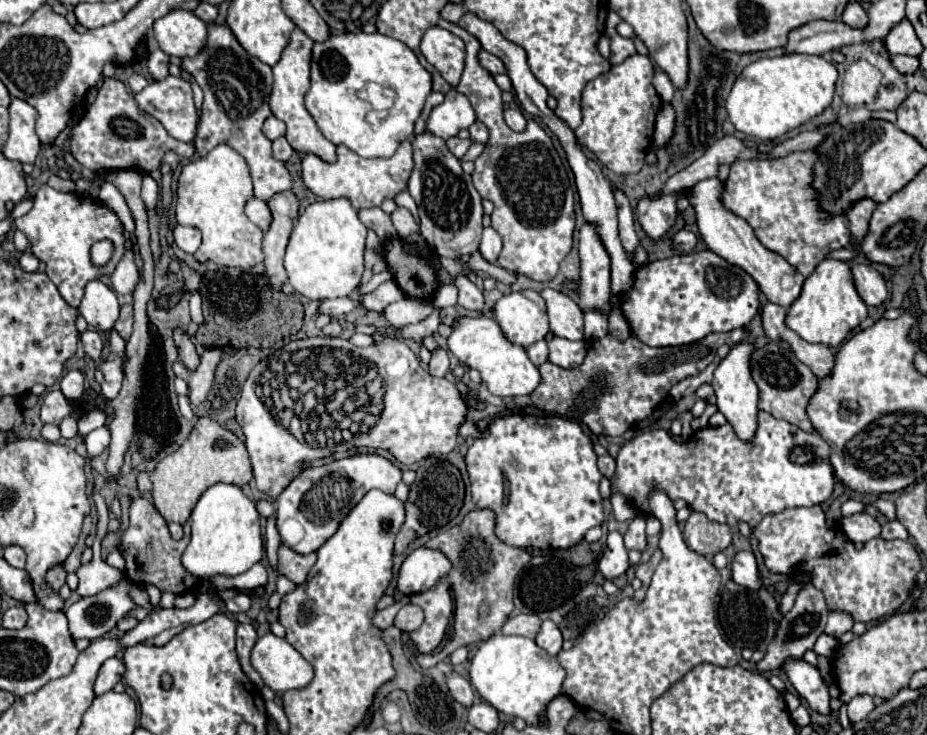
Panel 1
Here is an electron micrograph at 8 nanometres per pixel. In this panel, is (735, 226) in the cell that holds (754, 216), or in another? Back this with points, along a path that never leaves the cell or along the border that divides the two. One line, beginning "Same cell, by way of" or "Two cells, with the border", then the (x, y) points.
Two cells, with the border (724, 182), (724, 192), (722, 193), (724, 207), (738, 215), (738, 217), (742, 217), (754, 229), (756, 237), (766, 249), (782, 255), (805, 278)

